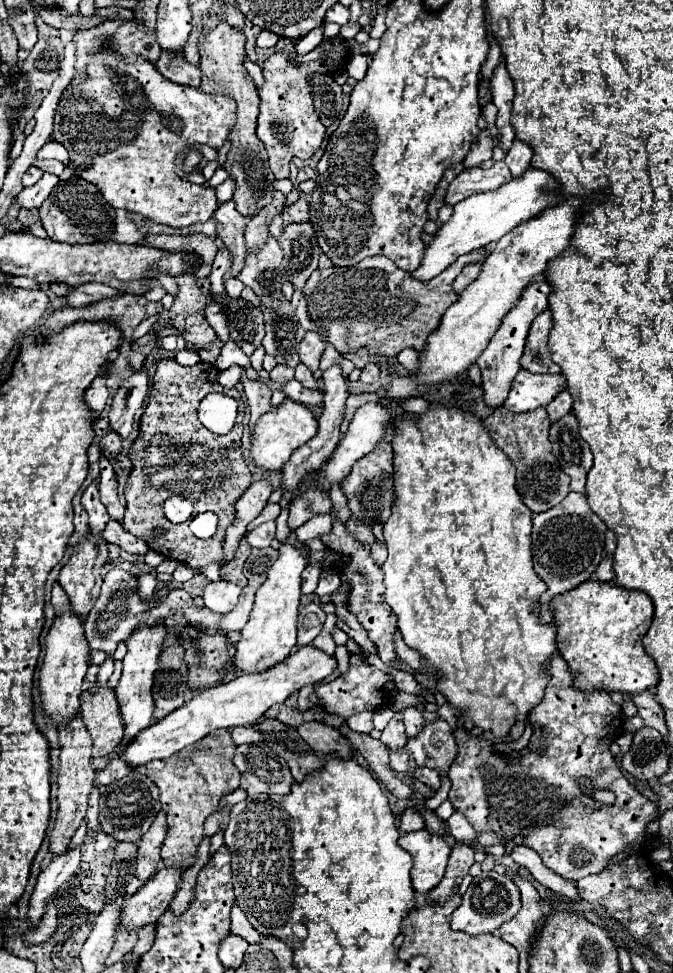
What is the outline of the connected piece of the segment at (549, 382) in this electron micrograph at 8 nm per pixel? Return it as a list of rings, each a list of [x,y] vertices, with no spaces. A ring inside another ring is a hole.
[[[522,370],[514,378],[514,386],[506,398],[504,408],[512,408],[512,412],[546,408],[564,388],[566,380],[562,374],[532,374]]]

